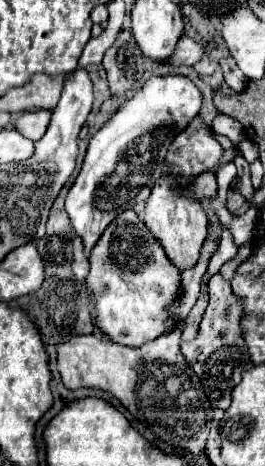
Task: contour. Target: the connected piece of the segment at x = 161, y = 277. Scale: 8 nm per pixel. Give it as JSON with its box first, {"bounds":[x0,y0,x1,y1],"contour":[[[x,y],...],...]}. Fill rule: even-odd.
{"bounds":[86,210,182,348],"contour":[[[134,210],[122,212],[106,230],[104,236],[96,242],[90,254],[90,272],[86,276],[86,286],[92,294],[92,304],[94,304],[94,324],[102,334],[106,334],[112,342],[140,348],[148,340],[156,340],[158,336],[174,330],[180,324],[180,318],[170,312],[170,306],[180,298],[182,294],[182,274],[180,268],[176,268],[156,236],[140,224],[138,216]]]}

